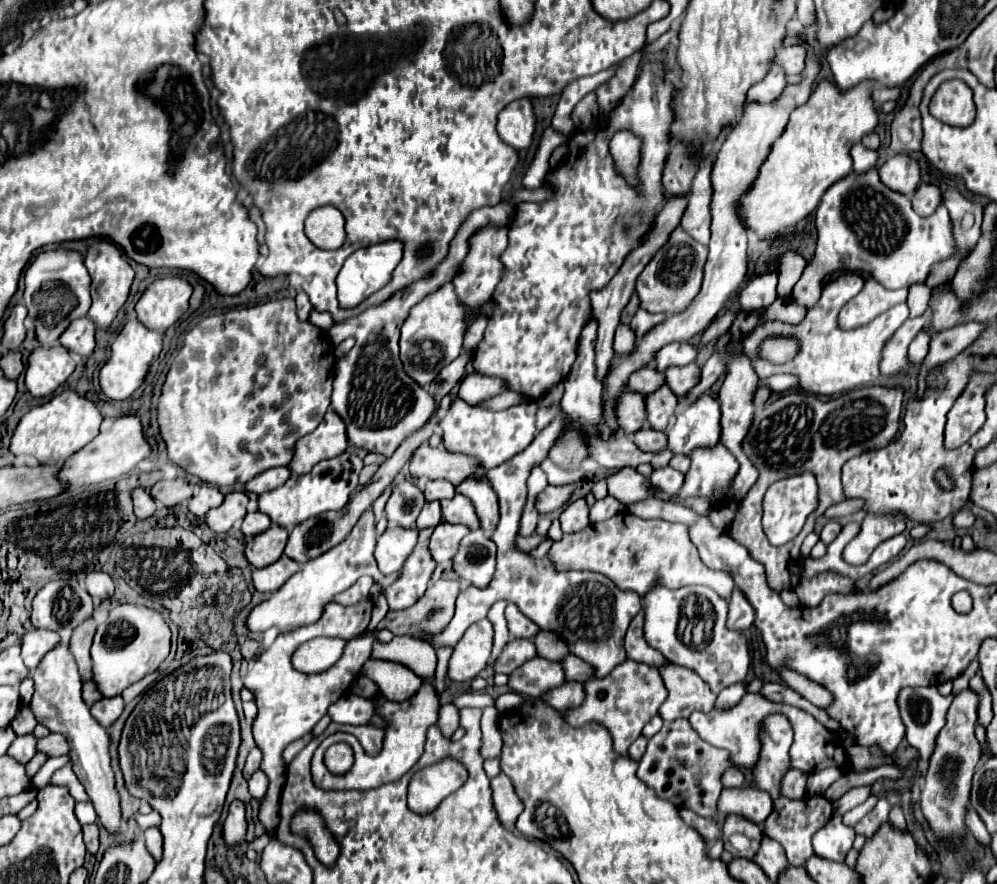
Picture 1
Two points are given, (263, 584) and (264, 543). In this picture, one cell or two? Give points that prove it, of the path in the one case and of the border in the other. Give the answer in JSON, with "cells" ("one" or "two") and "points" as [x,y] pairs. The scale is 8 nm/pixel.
{"cells":"two","points":[[252,568],[265,568],[266,566],[269,566],[270,564],[276,562],[276,560],[279,560],[284,555]]}

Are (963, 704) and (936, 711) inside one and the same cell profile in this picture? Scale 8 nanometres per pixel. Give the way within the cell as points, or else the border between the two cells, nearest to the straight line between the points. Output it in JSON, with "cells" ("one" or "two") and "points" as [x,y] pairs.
{"cells":"two","points":[[928,761],[934,753],[934,748],[937,746],[938,734],[946,725],[947,713],[954,701],[955,695]]}

